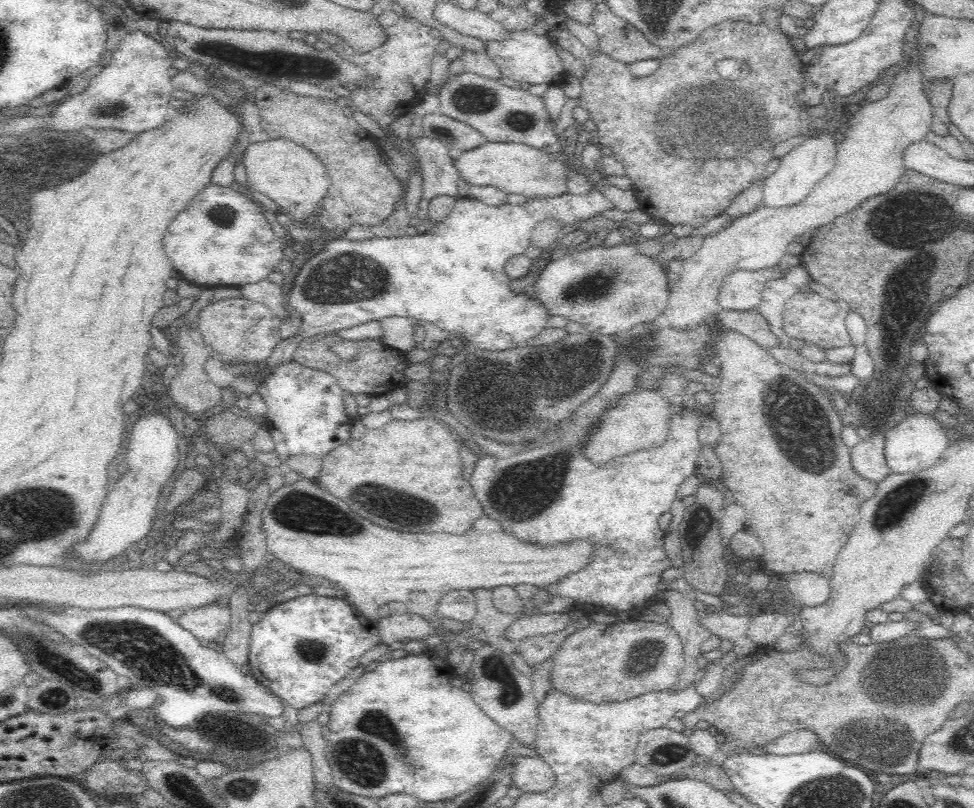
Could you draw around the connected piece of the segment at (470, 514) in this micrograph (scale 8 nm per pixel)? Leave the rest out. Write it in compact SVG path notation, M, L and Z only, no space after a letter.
M424 416L416 420L391 419L378 429L366 429L359 439L348 440L323 458L317 485L340 498L366 520L400 532L448 532L464 534L482 516L470 482L462 478L460 446L440 421Z

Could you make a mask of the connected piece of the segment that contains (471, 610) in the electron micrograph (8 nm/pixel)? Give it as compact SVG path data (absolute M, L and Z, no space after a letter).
M458 589L447 592L437 603L437 612L441 617L470 622L477 613L474 591Z

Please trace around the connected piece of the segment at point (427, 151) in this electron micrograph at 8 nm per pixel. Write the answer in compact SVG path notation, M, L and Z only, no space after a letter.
M424 135L413 141L423 178L422 196L416 216L425 221L428 220L427 206L430 198L438 194L449 194L459 198L456 185L461 178L455 166L455 153L448 148L447 144Z

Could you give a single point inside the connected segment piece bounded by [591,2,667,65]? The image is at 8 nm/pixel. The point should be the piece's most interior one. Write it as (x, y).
(617, 38)

